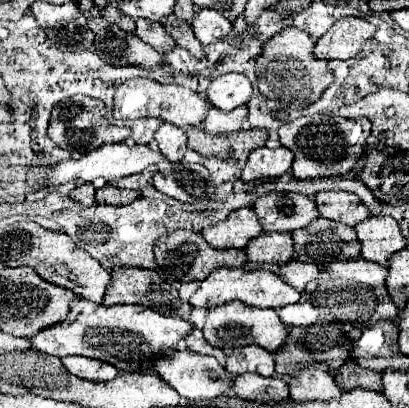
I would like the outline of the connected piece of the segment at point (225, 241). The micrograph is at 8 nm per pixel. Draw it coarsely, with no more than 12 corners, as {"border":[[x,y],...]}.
{"border":[[253,208],[207,228],[213,248],[245,248],[263,232]]}

